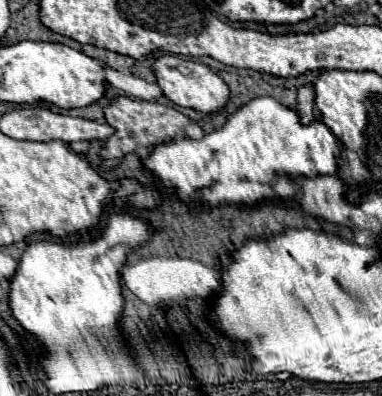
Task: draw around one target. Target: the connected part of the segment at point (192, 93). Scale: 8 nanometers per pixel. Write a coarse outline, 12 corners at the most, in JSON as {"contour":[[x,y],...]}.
{"contour":[[178,55],[152,63],[162,95],[214,113],[228,85],[202,63]]}

